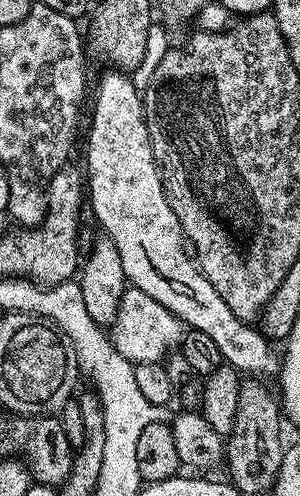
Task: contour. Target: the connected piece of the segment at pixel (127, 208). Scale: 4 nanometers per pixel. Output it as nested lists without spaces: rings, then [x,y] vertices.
[[[108,73],[112,74],[102,75],[96,86],[96,103],[92,106],[92,124],[88,128],[86,198],[90,203],[90,210],[92,206],[92,214],[96,217],[97,224],[102,228],[100,230],[118,248],[127,281],[135,289],[146,292],[150,300],[158,300],[158,304],[162,304],[162,308],[169,310],[185,327],[206,332],[206,336],[210,336],[210,340],[218,344],[221,359],[240,371],[241,375],[261,380],[275,379],[280,373],[281,359],[277,351],[276,354],[272,351],[273,343],[265,338],[255,325],[244,322],[234,316],[234,312],[230,312],[226,300],[222,300],[222,296],[214,292],[214,284],[206,280],[206,276],[186,249],[184,230],[180,227],[178,216],[174,216],[174,208],[170,208],[170,200],[164,191],[164,181],[160,178],[160,170],[154,160],[150,132],[144,119],[141,91],[136,89],[127,73]]]

